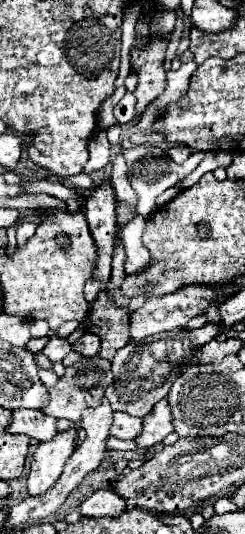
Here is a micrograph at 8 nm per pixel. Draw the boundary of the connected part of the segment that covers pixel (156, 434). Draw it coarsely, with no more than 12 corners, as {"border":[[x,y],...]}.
{"border":[[168,398],[144,416],[136,444],[150,448],[172,430]]}

